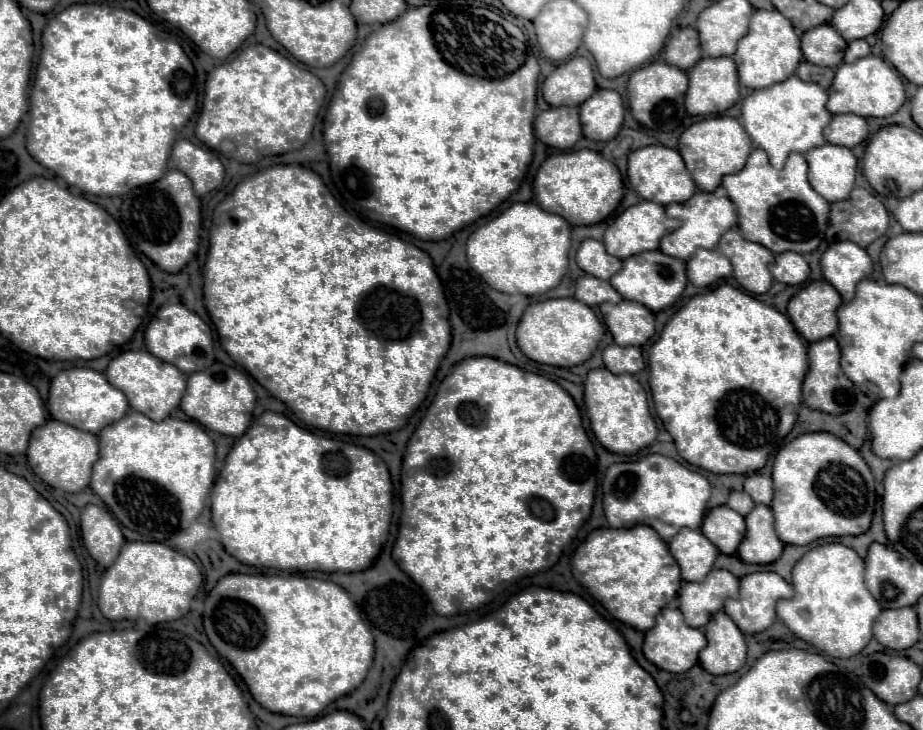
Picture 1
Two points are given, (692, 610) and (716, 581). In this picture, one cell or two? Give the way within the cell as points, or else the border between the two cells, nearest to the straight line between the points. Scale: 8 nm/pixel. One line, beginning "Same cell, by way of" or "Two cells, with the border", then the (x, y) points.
Same cell, by way of (705, 597)

